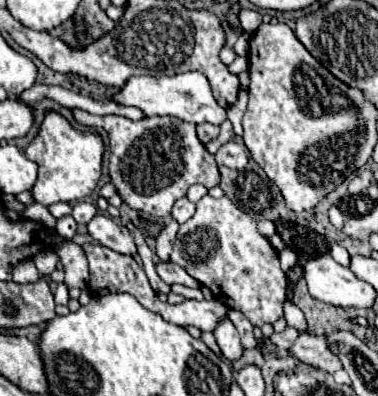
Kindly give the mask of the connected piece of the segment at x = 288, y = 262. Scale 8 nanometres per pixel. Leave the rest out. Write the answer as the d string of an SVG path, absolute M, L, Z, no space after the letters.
M285 248L285 250L279 252L279 260L281 260L281 268L283 268L283 272L289 272L289 270L297 264L297 254L295 254L293 250Z

